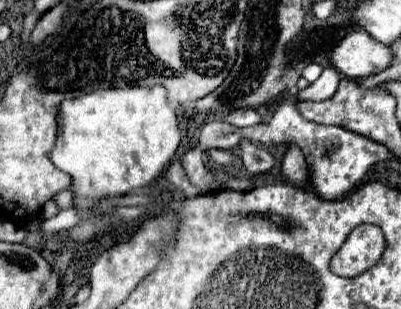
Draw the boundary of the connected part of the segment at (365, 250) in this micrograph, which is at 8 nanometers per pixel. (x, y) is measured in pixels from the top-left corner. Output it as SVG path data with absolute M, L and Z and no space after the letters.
M376 225L356 227L330 261L330 271L342 277L354 277L378 263L384 249L382 231Z

